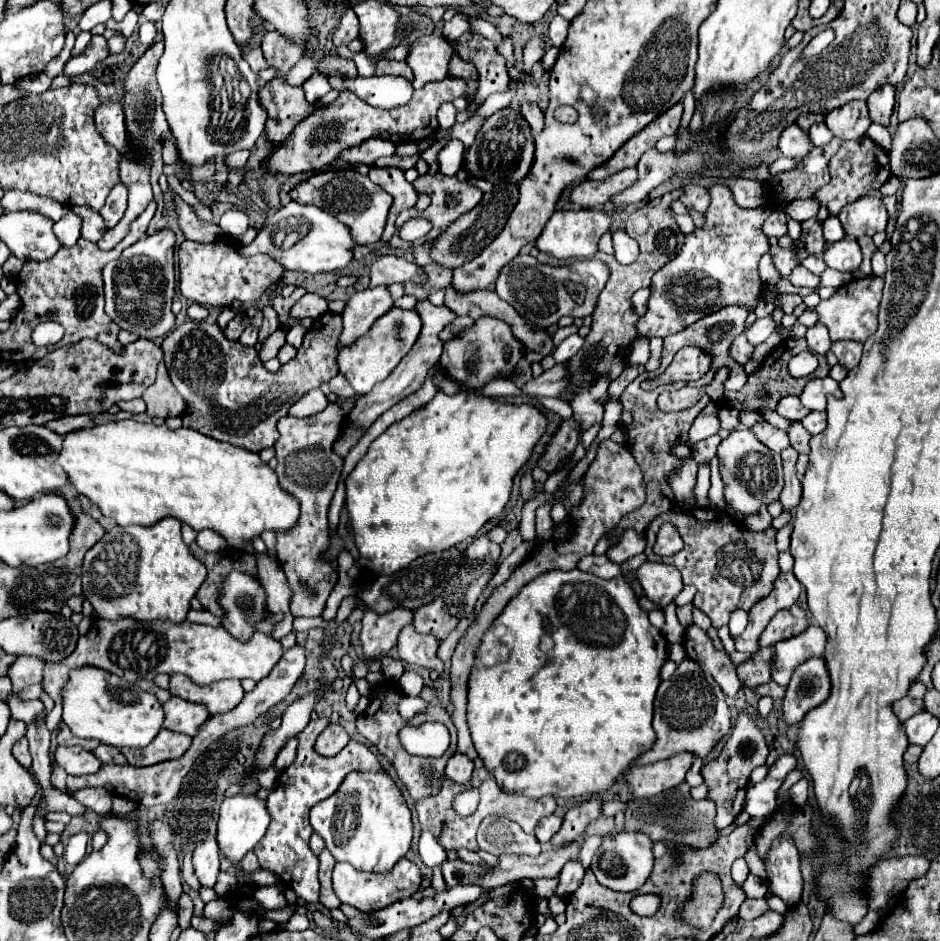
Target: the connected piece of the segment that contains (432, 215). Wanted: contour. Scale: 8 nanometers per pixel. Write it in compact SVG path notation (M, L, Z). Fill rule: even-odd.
M437 173L437 175L421 175L413 185L415 185L417 191L423 191L423 193L427 193L427 195L431 197L431 205L429 205L425 211L421 211L421 213L417 213L417 211L413 211L413 209L403 211L403 213L397 217L397 229L401 229L403 223L405 223L407 219L413 219L413 217L421 217L421 219L431 221L433 229L421 239L421 243L431 243L431 241L433 241L437 235L441 235L457 217L461 217L465 211L473 209L473 207L483 199L483 193L481 193L477 187L473 187L473 185L469 185L469 183L461 183L457 177L447 177L447 175L441 175L441 173Z

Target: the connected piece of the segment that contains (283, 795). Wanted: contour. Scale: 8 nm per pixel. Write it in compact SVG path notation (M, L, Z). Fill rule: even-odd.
M319 717L317 721L309 721L309 725L301 733L297 733L297 757L287 769L279 773L275 791L271 791L267 797L271 823L265 837L253 849L261 867L273 871L287 887L291 887L297 893L297 897L305 899L309 905L319 901L319 863L313 851L309 849L309 809L315 803L331 797L337 791L337 787L345 781L345 775L349 775L351 771L383 771L377 755L355 740L350 740L333 757L319 755L315 751L315 739L328 725L327 717Z

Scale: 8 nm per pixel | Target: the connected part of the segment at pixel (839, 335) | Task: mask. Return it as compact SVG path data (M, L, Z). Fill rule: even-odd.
M865 277L865 279L853 279L845 285L841 285L833 297L827 301L821 301L815 311L819 315L819 323L823 323L829 329L831 341L839 339L853 339L853 341L865 341L873 331L877 331L877 313L879 313L879 301L881 301L881 289L883 289L883 277Z

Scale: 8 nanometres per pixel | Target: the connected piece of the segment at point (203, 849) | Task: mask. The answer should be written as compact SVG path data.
M207 837L195 851L193 851L193 867L195 867L195 875L201 881L203 887L213 887L219 875L219 865L221 865L221 857L219 857L219 847L215 837Z

